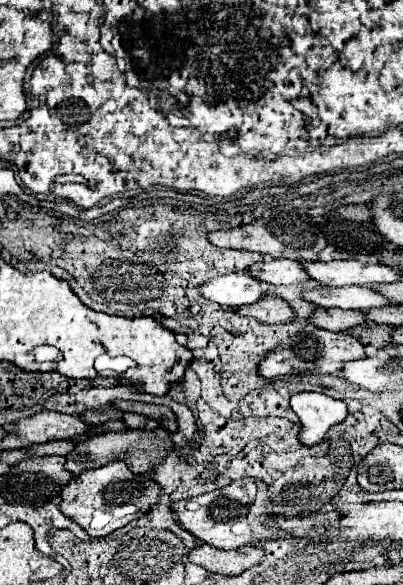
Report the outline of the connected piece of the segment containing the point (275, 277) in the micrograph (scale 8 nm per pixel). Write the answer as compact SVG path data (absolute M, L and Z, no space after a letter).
M286 258L262 262L262 264L252 264L248 268L248 272L252 276L256 276L258 280L264 280L270 284L284 284L284 286L286 284L304 284L310 280L310 276L306 276L306 270L300 262L286 260Z

